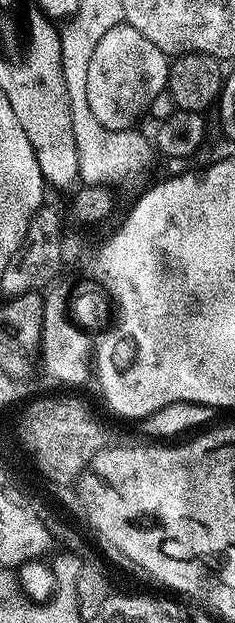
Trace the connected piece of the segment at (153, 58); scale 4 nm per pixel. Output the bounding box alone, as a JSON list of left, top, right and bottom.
[86,23,170,129]

